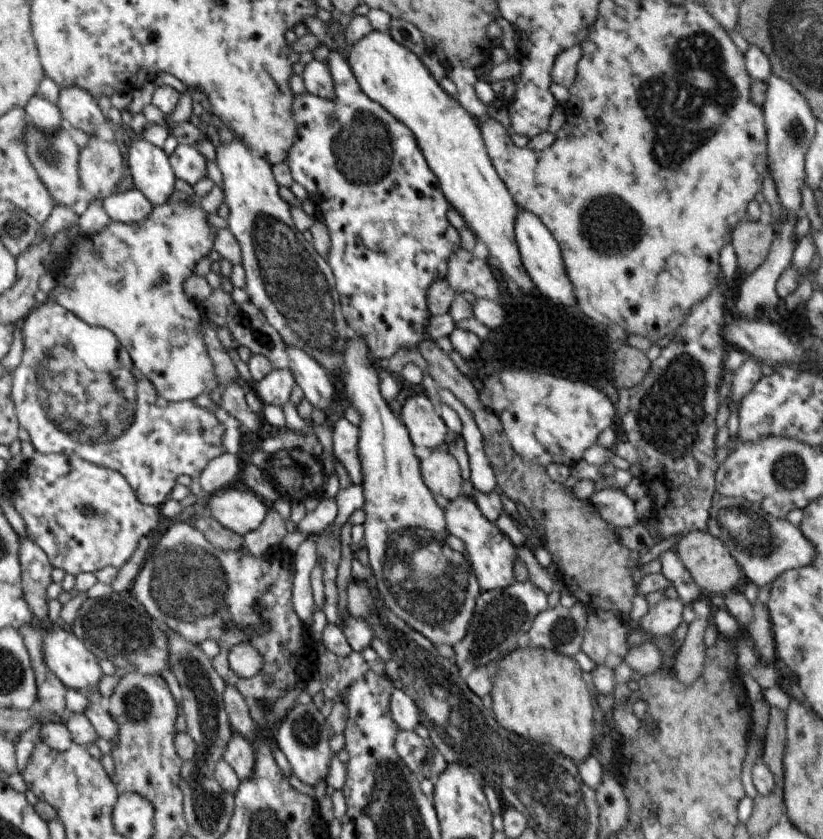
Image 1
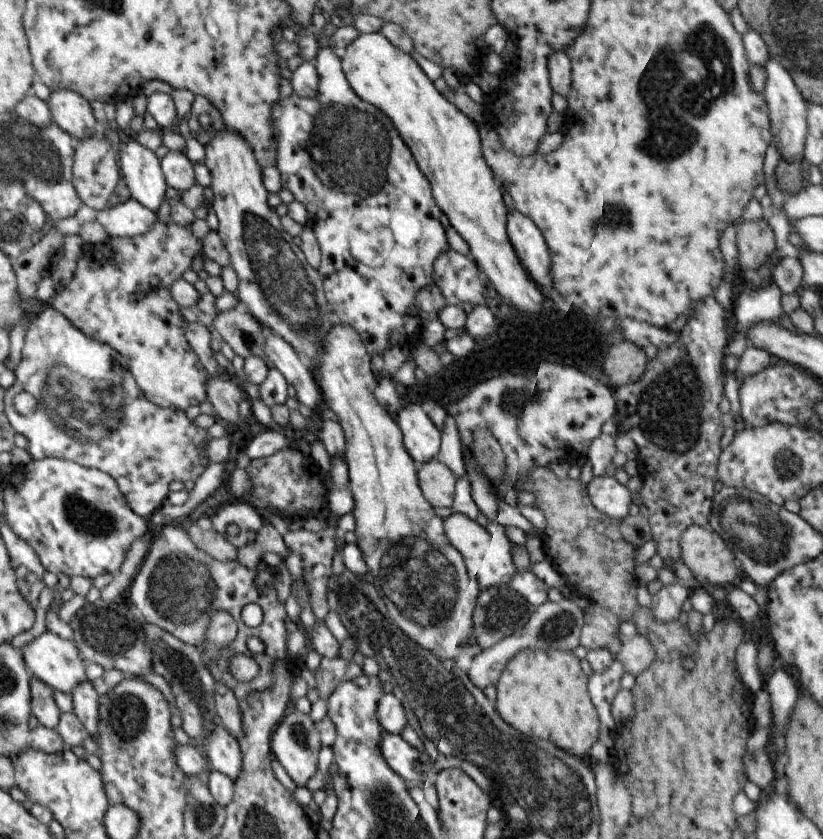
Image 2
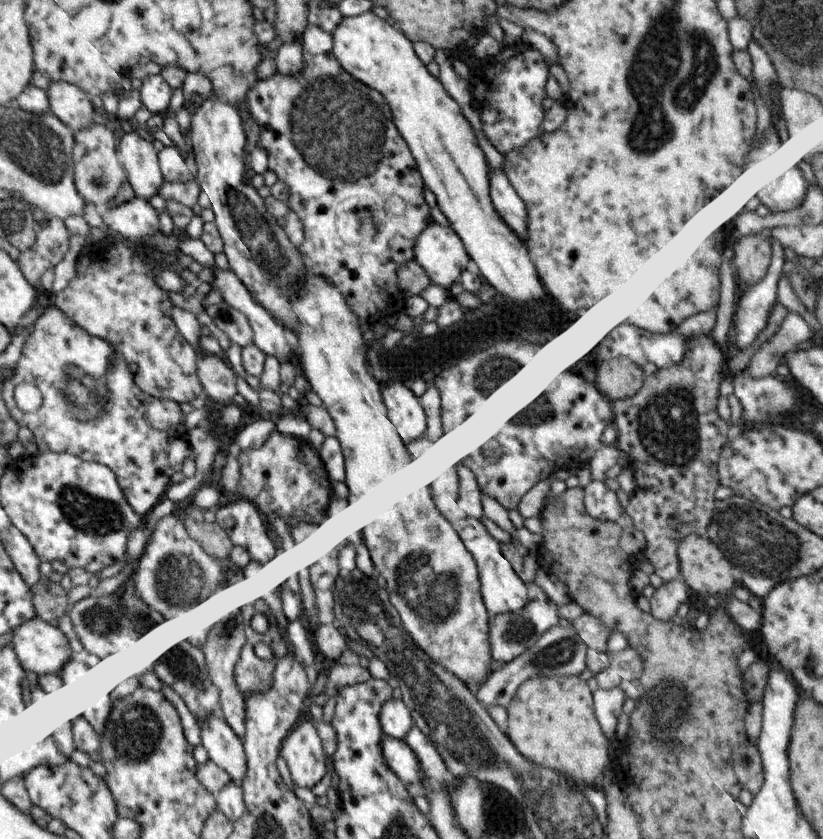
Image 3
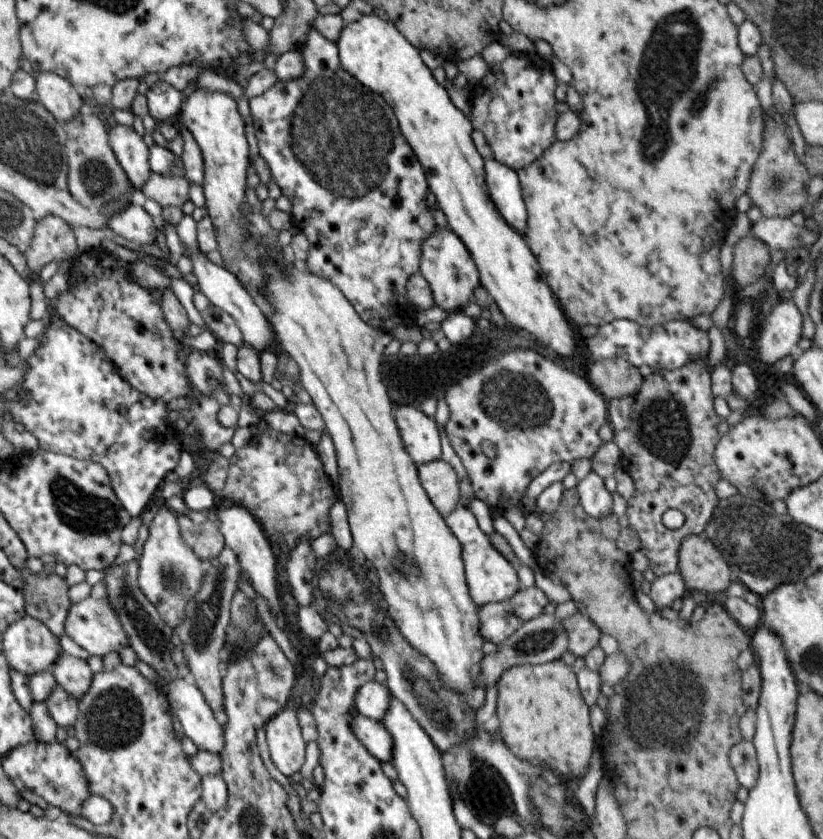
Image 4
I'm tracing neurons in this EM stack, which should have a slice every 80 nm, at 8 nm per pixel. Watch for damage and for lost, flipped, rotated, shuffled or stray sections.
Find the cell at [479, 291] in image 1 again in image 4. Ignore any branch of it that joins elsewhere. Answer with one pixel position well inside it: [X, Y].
[447, 265]

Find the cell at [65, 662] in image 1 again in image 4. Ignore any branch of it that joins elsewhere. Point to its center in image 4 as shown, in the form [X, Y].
[32, 648]

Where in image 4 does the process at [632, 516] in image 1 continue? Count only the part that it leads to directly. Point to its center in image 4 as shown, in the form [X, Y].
[598, 502]

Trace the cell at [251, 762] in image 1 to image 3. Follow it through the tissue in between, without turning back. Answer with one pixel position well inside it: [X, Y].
[224, 747]

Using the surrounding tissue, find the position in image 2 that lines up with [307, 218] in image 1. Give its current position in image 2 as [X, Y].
[305, 225]

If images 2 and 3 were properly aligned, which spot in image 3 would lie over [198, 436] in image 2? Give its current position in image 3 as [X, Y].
[200, 428]

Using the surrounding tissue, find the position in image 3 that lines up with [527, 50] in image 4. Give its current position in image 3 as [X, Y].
[520, 41]

